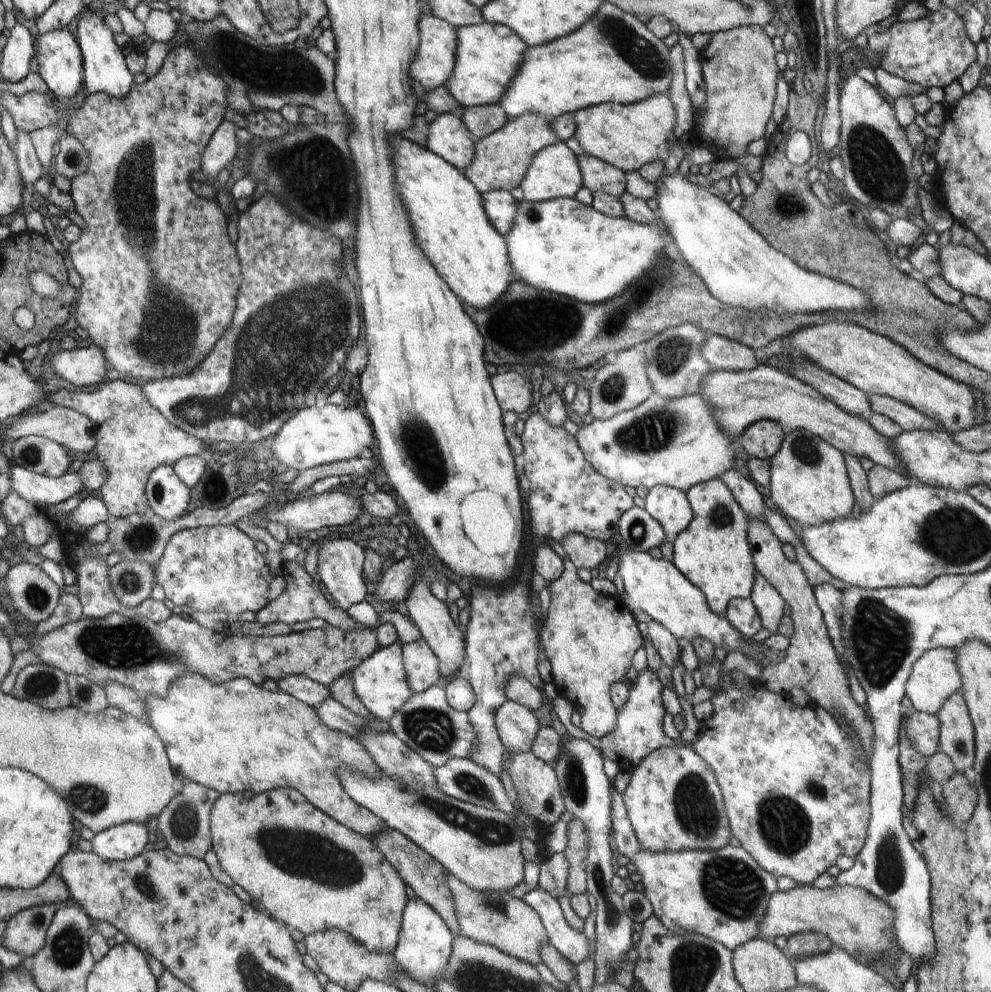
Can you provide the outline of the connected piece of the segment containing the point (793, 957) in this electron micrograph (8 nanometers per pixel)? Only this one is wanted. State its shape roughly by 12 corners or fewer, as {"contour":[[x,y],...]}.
{"contour":[[822,932],[787,938],[790,962],[832,951],[835,944]]}

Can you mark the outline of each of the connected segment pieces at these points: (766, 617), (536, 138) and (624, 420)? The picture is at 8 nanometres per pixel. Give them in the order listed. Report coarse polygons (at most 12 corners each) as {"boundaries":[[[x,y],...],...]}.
{"boundaries":[[[764,576],[754,578],[750,600],[762,628],[779,631],[786,602]],[[534,112],[476,140],[463,173],[480,192],[518,188],[559,142]],[[700,393],[574,436],[622,486],[689,488],[734,462]]]}

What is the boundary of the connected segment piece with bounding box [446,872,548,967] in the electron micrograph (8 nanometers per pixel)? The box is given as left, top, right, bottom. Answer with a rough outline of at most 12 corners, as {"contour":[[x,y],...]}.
{"contour":[[446,872],[458,933],[527,964],[548,941],[538,914],[506,892]]}

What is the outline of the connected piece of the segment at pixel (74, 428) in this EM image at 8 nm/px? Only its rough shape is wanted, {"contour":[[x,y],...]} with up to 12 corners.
{"contour":[[68,407],[20,414],[4,438],[39,435],[65,450],[95,448],[98,428]]}

